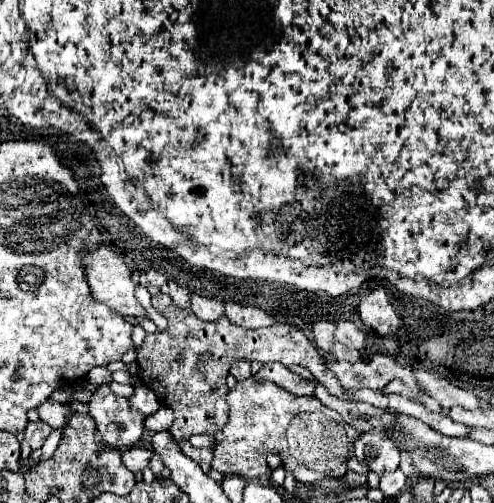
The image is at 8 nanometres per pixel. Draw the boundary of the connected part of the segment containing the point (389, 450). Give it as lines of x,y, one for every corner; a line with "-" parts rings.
383,431
361,433
353,443
355,457
365,463
373,473
399,469
399,449

